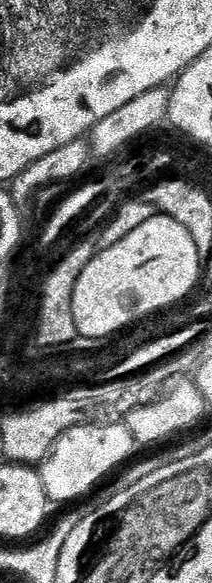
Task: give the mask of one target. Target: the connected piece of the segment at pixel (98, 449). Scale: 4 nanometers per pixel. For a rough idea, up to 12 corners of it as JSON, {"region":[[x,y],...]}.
{"region":[[119,421],[75,426],[39,467],[53,503],[90,493],[138,450]]}

